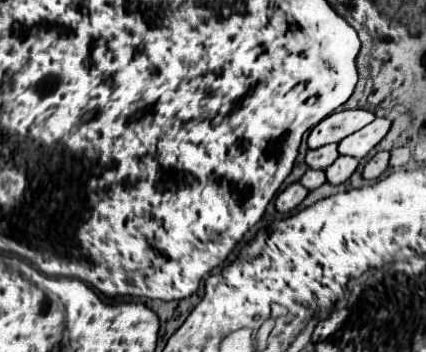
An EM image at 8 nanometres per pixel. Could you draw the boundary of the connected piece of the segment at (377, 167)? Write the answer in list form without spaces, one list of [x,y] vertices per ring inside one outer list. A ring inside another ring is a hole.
[[[377,152],[377,154],[365,164],[361,176],[363,176],[365,180],[377,180],[377,178],[387,170],[387,166],[389,166],[389,152]]]

